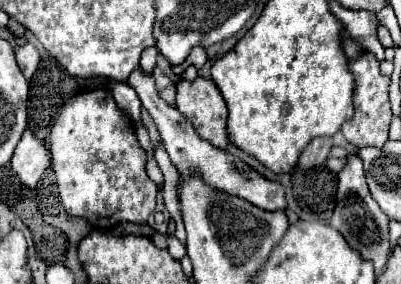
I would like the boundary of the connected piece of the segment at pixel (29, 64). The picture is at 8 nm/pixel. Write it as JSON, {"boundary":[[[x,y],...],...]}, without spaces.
{"boundary":[[[26,44],[26,46],[20,46],[16,48],[16,62],[24,74],[26,80],[32,78],[32,74],[36,72],[38,64],[40,64],[40,56],[38,56],[38,50],[32,46],[32,44]]]}

